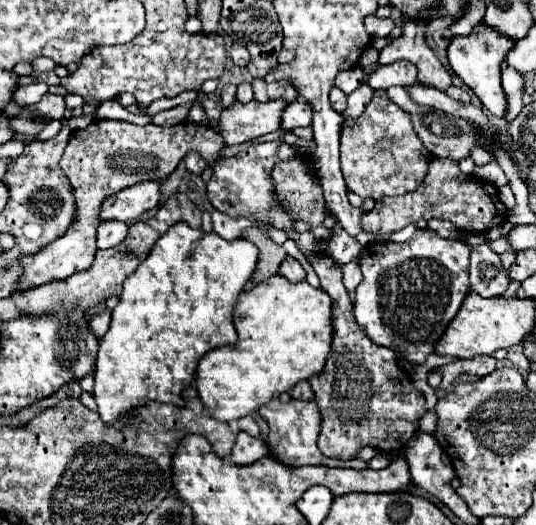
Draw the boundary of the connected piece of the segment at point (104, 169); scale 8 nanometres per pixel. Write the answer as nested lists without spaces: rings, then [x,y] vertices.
[[[94,120],[90,126],[74,130],[62,154],[60,166],[74,188],[76,218],[68,232],[54,240],[48,250],[40,250],[38,254],[22,260],[24,276],[20,280],[20,290],[34,288],[52,280],[64,280],[74,272],[92,266],[96,254],[98,214],[102,202],[108,196],[124,190],[124,186],[168,176],[190,150],[198,150],[206,162],[214,162],[222,146],[224,140],[218,132],[214,132],[210,126],[190,122],[160,128],[154,124],[136,126],[122,120]]]

